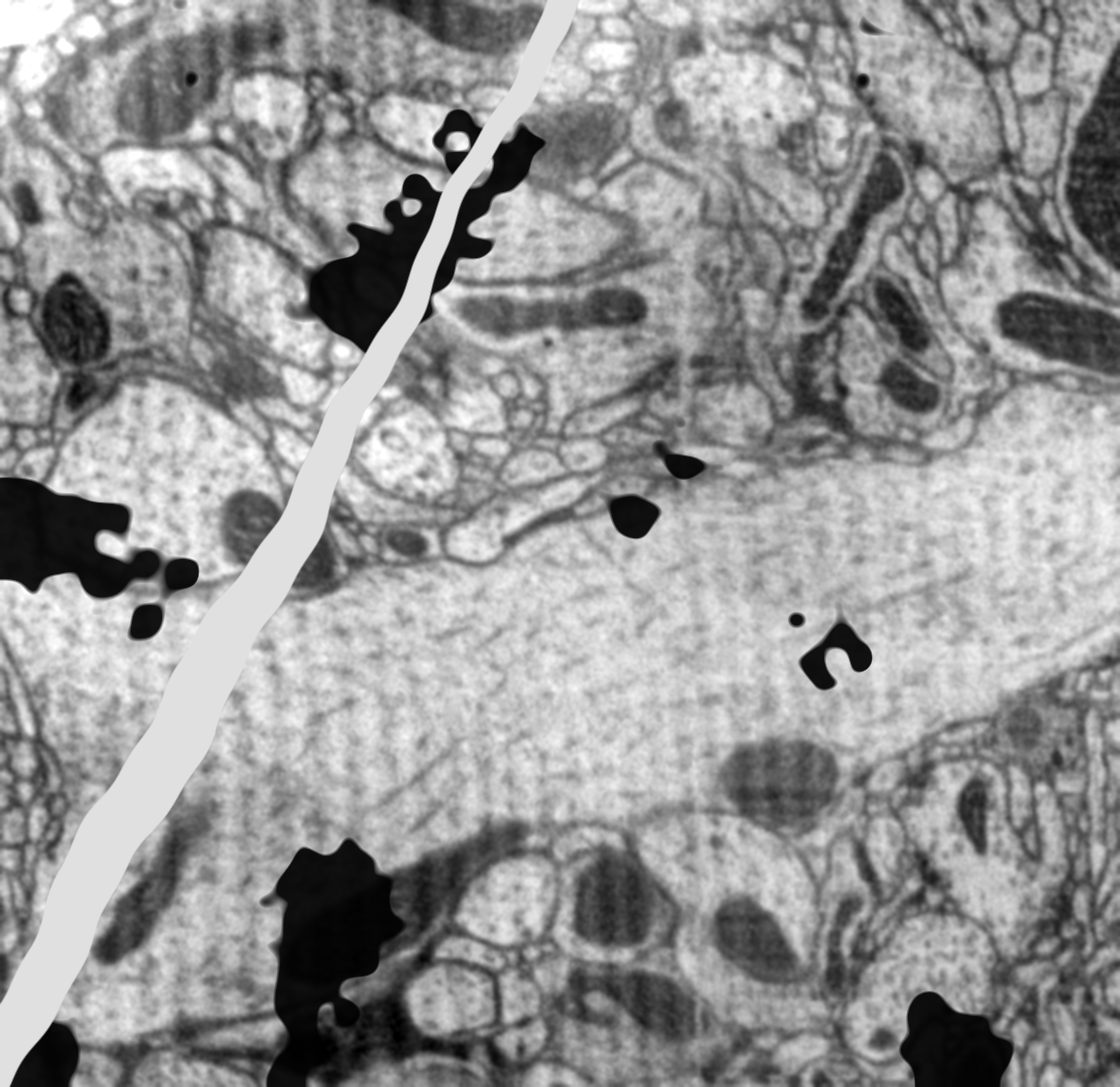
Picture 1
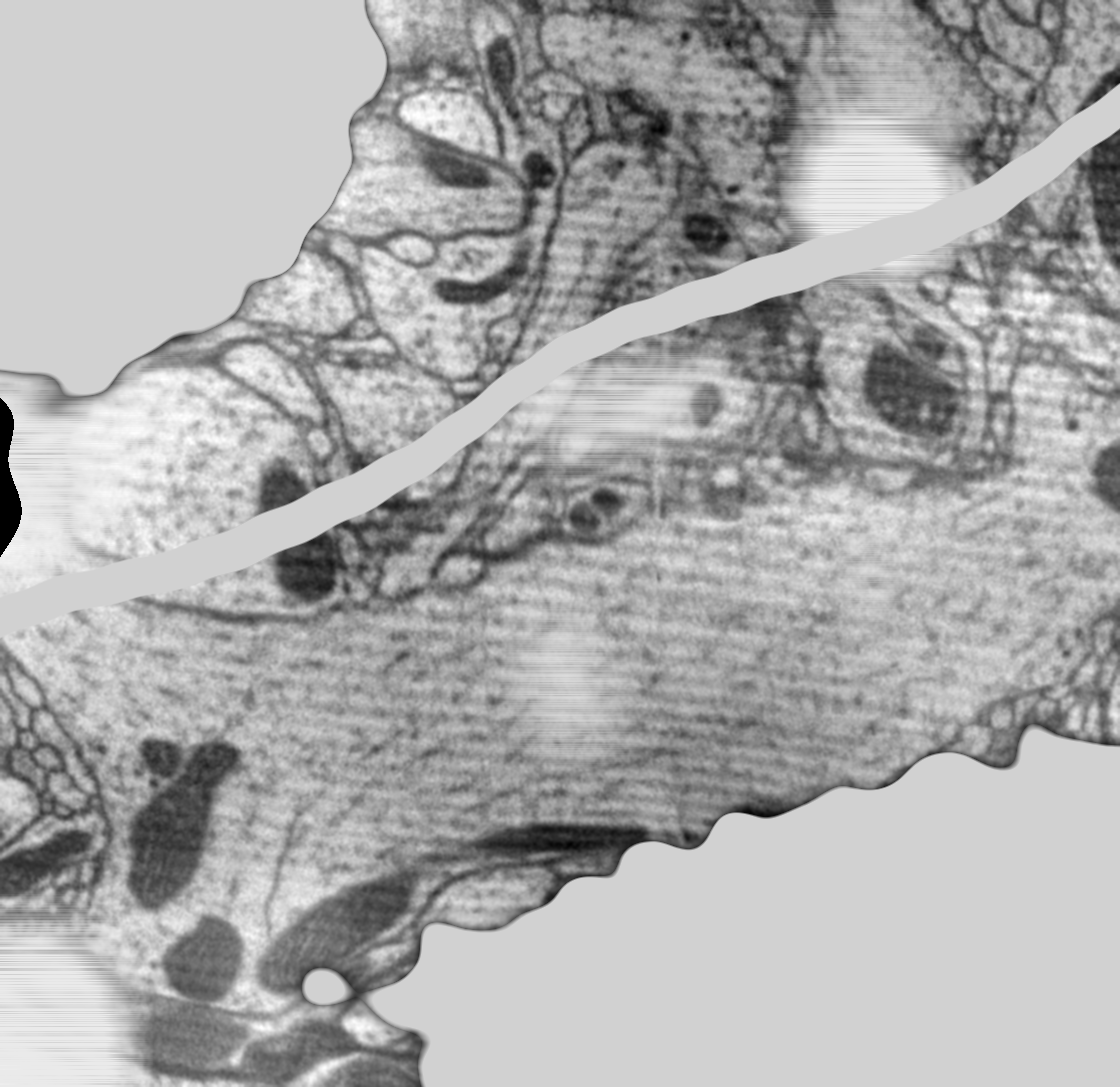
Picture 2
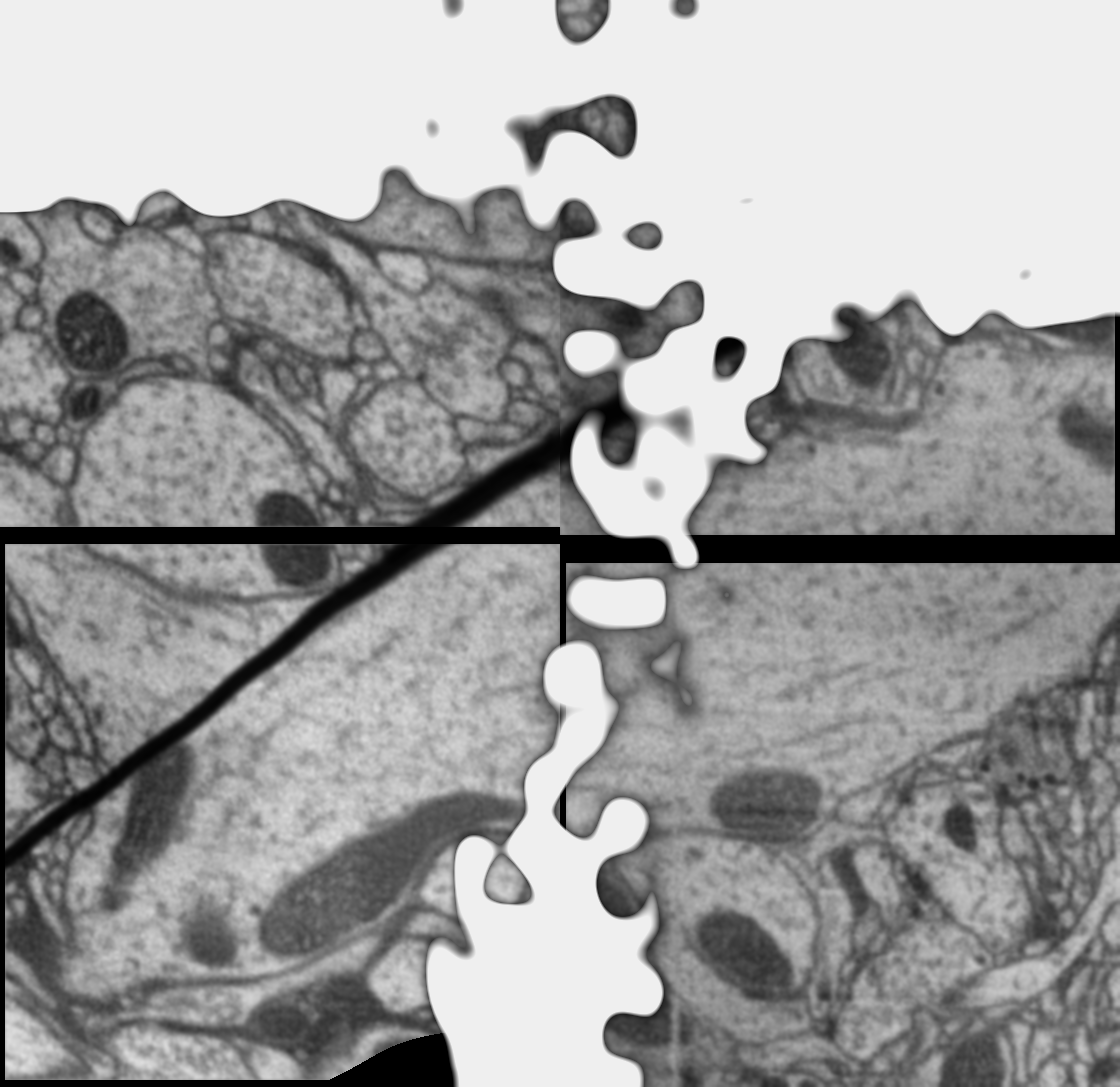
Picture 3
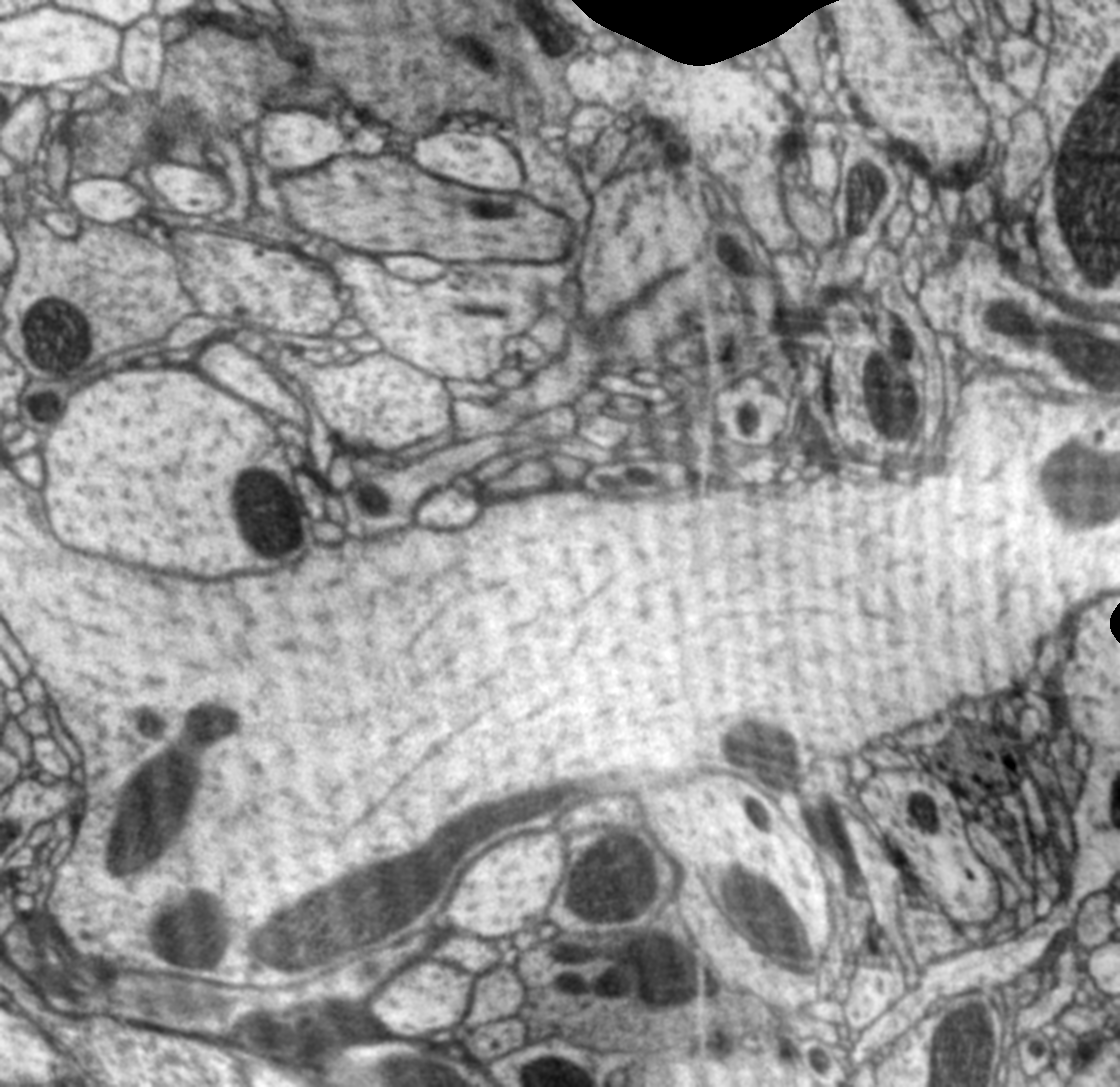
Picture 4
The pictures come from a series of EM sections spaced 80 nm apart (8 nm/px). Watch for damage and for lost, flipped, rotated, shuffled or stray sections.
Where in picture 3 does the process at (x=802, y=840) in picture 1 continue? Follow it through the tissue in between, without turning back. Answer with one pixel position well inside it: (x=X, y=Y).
(x=835, y=834)

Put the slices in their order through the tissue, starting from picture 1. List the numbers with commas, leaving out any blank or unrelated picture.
1, 3, 4, 2

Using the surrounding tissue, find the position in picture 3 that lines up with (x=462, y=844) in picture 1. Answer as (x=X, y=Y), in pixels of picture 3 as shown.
(x=413, y=819)

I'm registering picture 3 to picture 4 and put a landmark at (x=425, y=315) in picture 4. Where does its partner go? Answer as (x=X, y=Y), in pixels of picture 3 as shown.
(x=427, y=332)

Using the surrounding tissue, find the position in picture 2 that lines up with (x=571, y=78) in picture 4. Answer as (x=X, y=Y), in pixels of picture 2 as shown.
(x=547, y=38)

